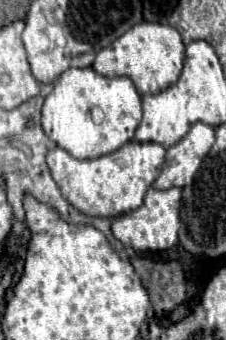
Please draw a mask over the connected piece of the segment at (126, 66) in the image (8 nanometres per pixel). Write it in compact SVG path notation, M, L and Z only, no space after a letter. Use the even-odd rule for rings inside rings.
M138 23L130 31L126 31L120 39L116 39L110 47L104 47L92 69L104 77L128 77L140 95L154 95L168 89L180 77L184 65L184 43L180 33L162 23Z

